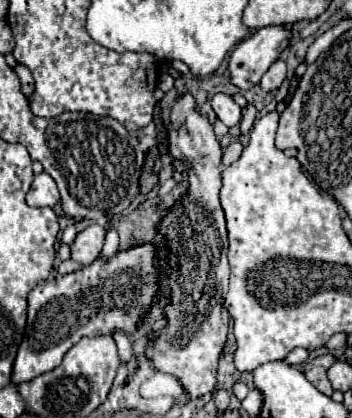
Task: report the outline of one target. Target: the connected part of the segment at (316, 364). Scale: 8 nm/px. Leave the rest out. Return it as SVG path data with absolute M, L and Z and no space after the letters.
M320 354L320 356L314 356L310 358L306 364L304 364L304 374L306 378L326 396L332 396L332 386L330 386L330 380L326 378L326 370L336 362L336 358L332 354Z

